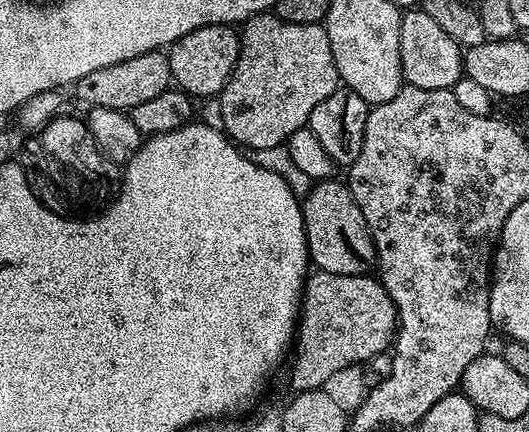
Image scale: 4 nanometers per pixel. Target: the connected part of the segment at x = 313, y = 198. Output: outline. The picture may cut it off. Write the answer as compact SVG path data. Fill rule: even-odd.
M320 180L313 185L307 195L302 198L304 208L304 228L308 256L311 265L316 270L325 270L338 276L354 276L355 274L368 274L376 264L376 245L372 239L370 228L366 224L366 216L362 216L362 208L354 200L343 181Z

